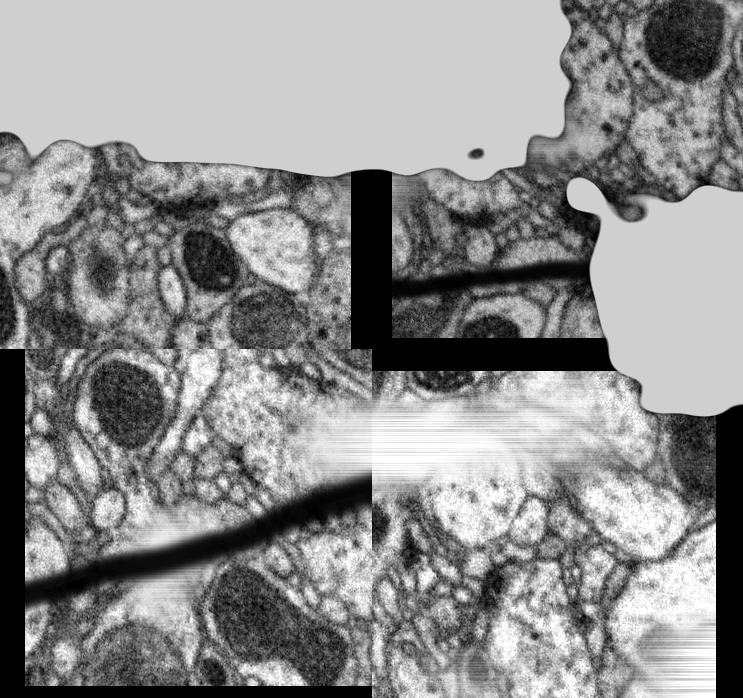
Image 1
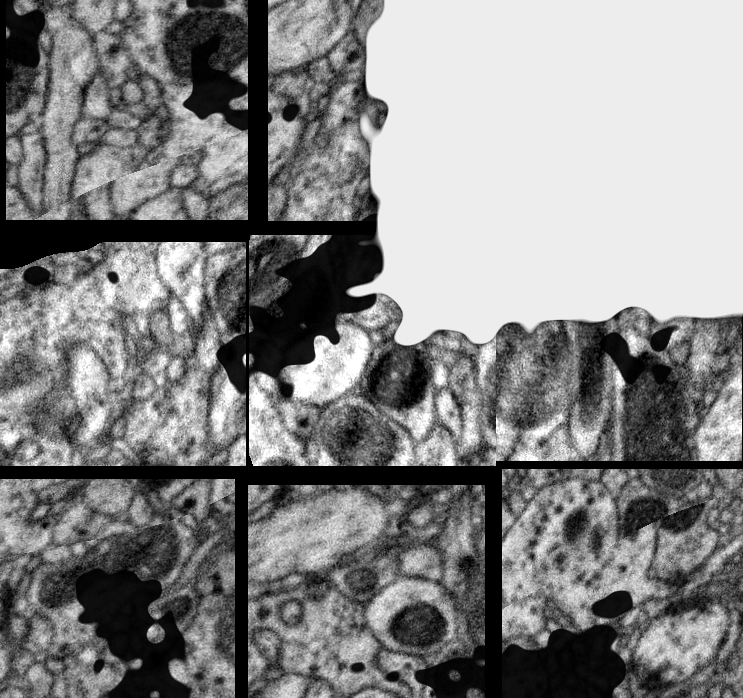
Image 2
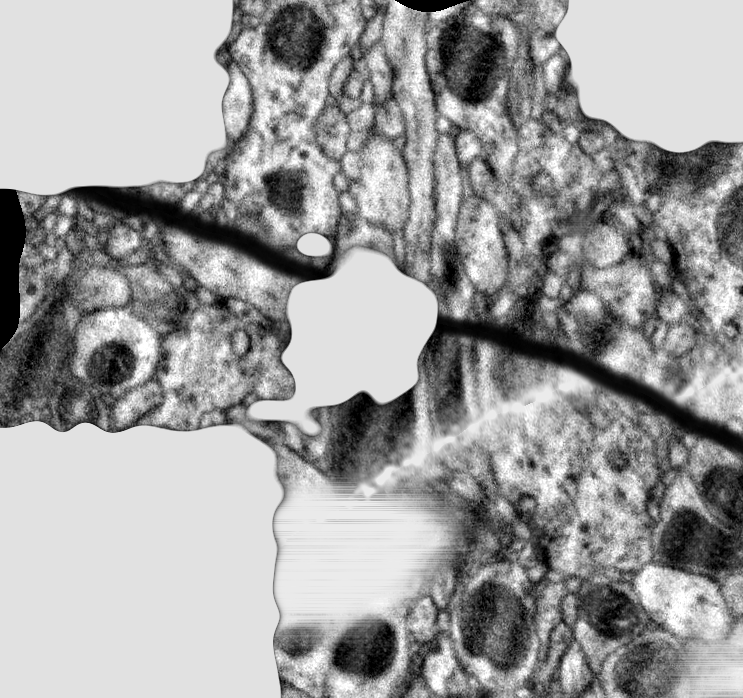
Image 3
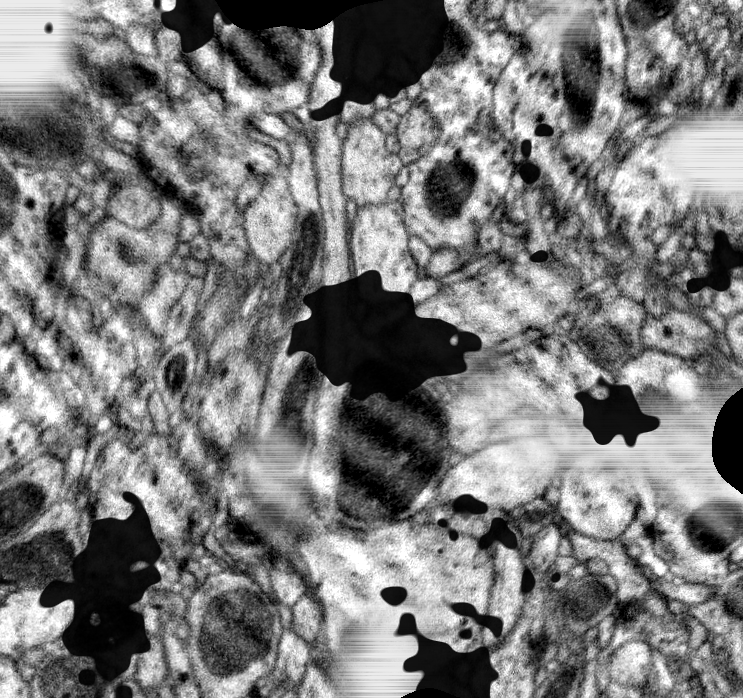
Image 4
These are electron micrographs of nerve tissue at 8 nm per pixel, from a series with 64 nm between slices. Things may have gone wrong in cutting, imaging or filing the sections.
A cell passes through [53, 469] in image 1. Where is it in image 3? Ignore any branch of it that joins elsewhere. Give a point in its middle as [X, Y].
[374, 62]

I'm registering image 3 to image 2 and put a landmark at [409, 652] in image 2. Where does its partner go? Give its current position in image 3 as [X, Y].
[124, 389]

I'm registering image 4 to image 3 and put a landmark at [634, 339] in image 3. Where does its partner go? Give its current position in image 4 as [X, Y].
[116, 306]

